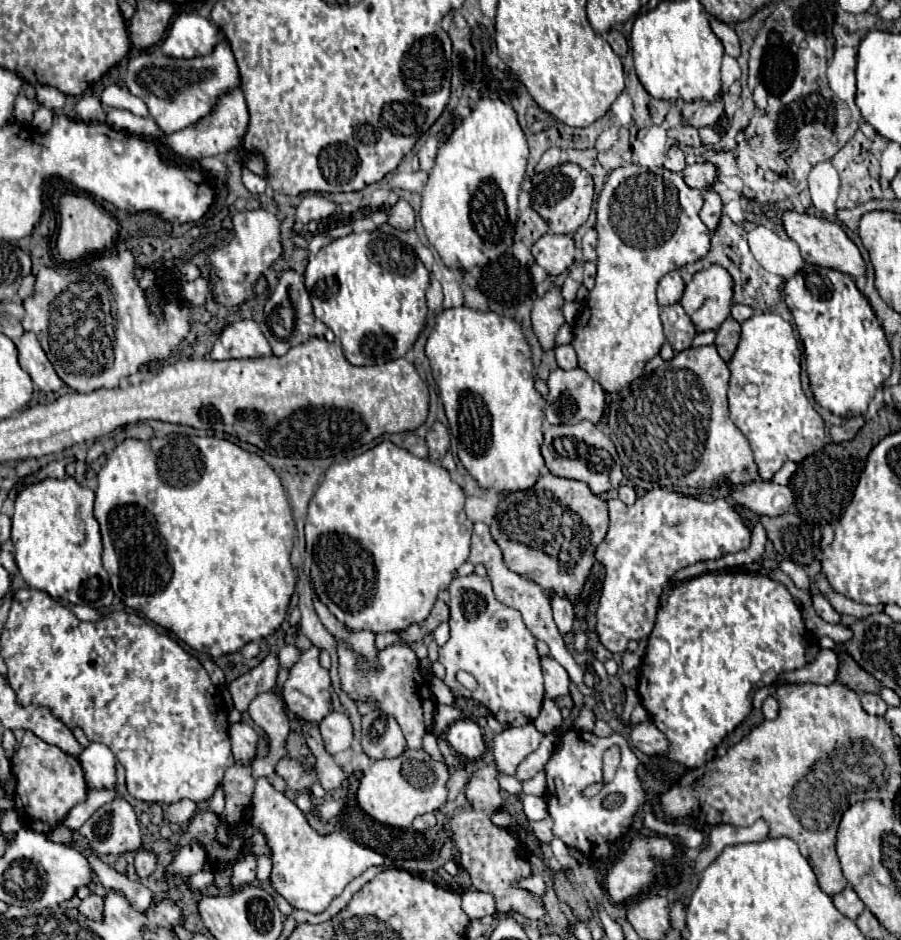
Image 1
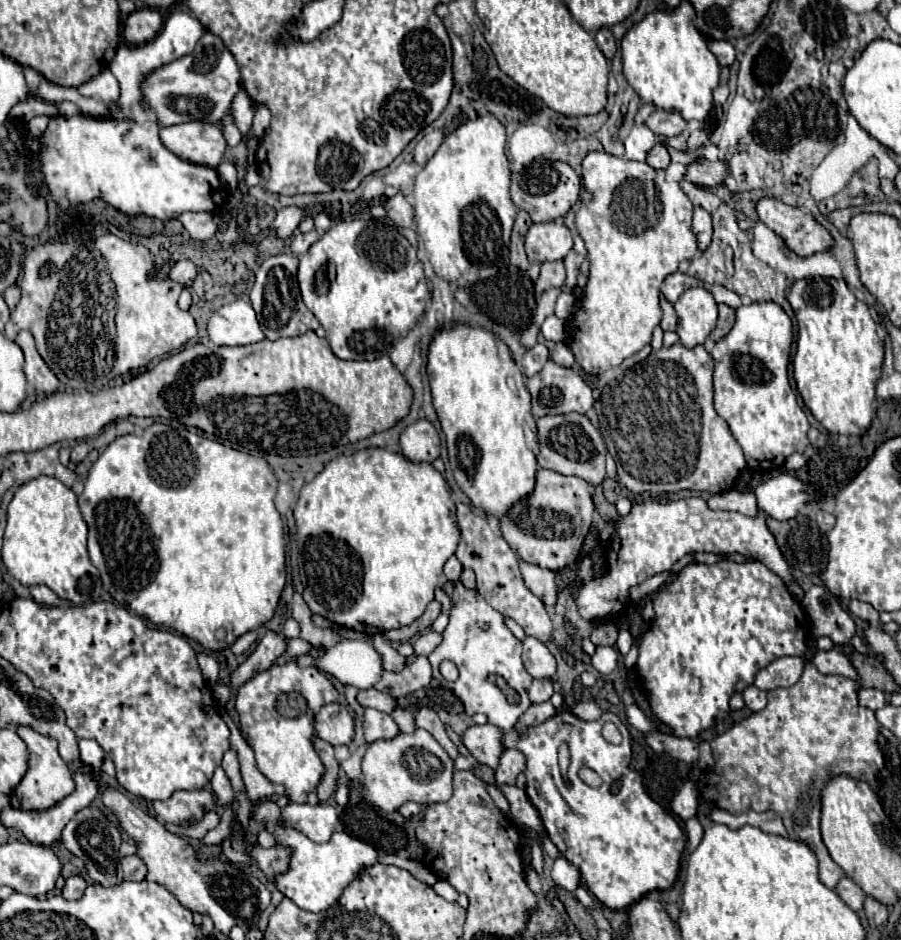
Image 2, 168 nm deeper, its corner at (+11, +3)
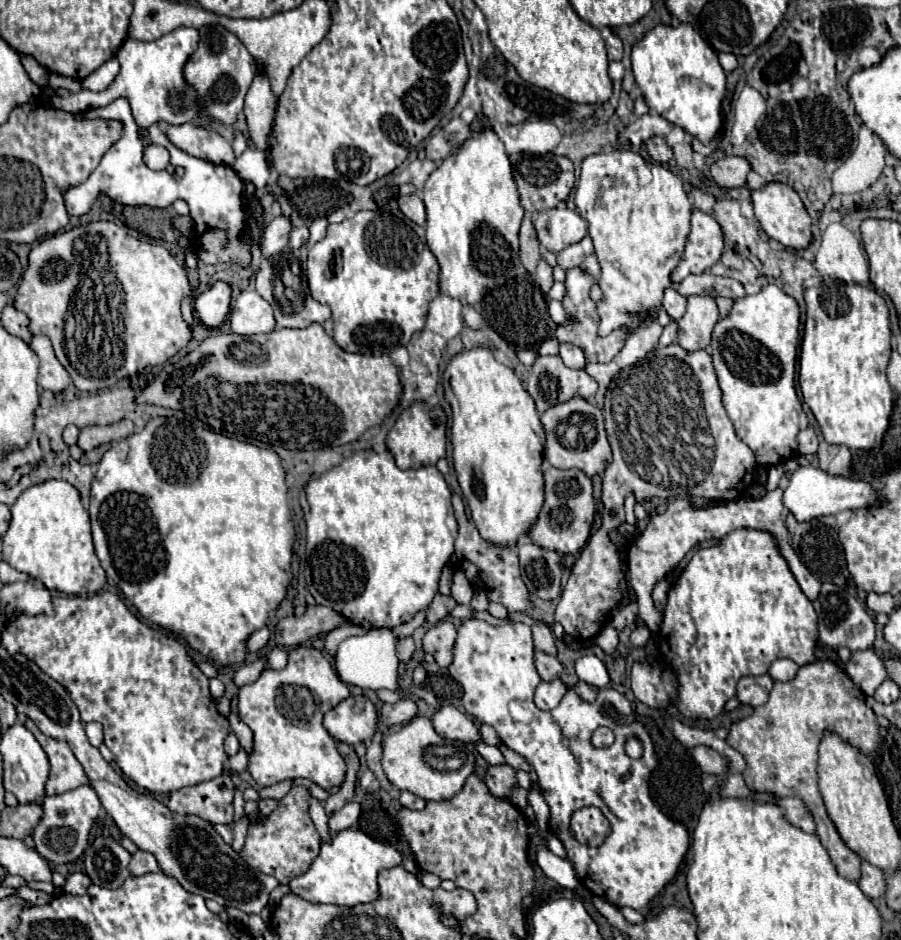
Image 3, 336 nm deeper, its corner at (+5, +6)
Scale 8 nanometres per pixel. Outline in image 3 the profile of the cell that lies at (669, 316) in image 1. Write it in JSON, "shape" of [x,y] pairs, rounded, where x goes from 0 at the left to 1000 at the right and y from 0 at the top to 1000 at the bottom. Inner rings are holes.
{"shape":[[[739,306],[739,309],[737,309],[737,317],[735,317],[735,328],[737,328],[748,340],[752,340],[752,338],[759,336],[759,332],[761,332],[761,317],[759,317],[757,313],[752,313],[752,309]]]}

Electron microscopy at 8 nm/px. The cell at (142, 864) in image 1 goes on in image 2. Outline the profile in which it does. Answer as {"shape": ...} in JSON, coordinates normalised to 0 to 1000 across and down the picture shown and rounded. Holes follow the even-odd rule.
{"shape":[[[142,910],[135,914],[138,935],[140,937],[158,937],[162,933],[162,920],[153,910]]]}

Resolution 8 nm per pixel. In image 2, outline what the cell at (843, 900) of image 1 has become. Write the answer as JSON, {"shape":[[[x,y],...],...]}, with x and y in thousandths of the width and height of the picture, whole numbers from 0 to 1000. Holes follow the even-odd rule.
{"shape":[[[935,933],[926,948],[932,952],[932,956],[935,956],[946,969],[954,969],[954,967],[957,967],[959,950],[957,950],[957,946],[954,946],[943,933]]]}

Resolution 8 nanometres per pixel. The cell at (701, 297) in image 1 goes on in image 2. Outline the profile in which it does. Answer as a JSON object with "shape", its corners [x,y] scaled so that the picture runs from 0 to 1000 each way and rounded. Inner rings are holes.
{"shape":[[[766,305],[757,312],[757,316],[748,322],[752,335],[755,363],[761,369],[772,369],[784,363],[788,352],[795,348],[797,324],[788,310],[781,305]]]}

